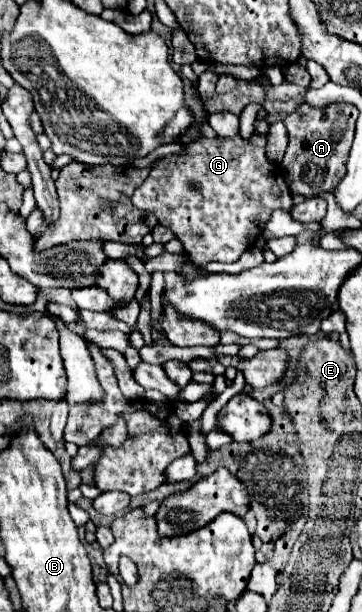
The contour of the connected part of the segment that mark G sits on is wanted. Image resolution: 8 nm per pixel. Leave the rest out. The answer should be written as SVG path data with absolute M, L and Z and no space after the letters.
M257 133L251 137L251 141L245 141L237 135L231 139L203 137L195 143L189 143L185 145L183 155L167 155L155 165L155 169L145 179L145 183L135 189L133 205L141 211L153 213L161 225L175 231L177 237L183 241L183 247L189 253L189 259L195 265L203 267L211 261L233 263L263 233L265 223L269 221L275 209L291 211L293 207L285 177L281 175L279 165L271 163L265 157L265 145L267 145L267 137L261 137Z

